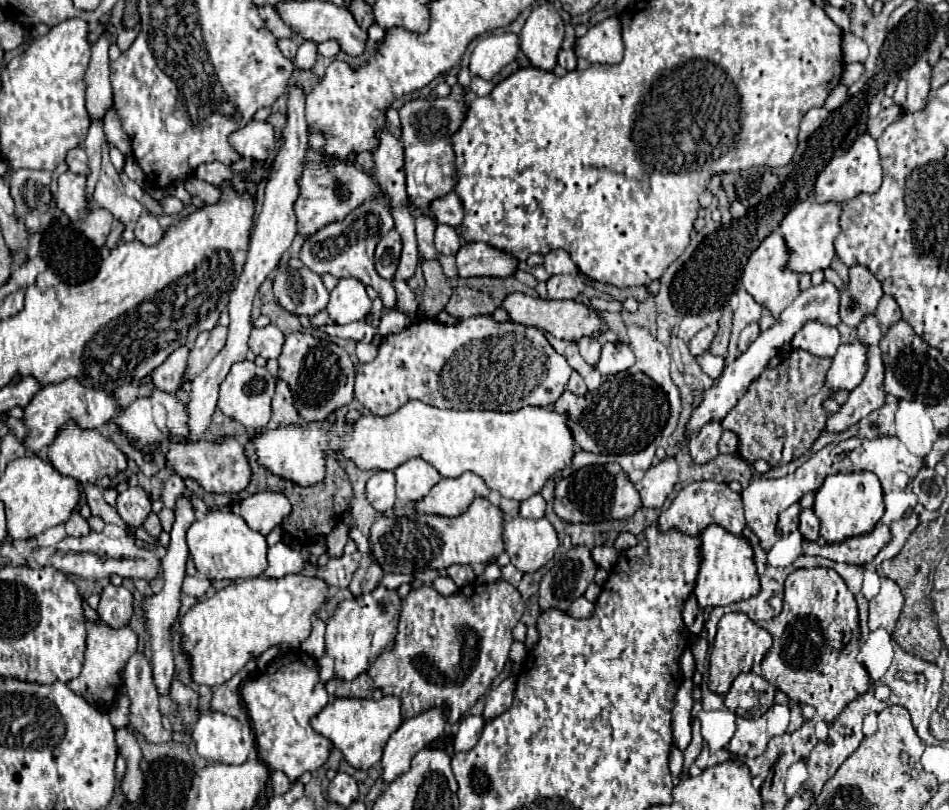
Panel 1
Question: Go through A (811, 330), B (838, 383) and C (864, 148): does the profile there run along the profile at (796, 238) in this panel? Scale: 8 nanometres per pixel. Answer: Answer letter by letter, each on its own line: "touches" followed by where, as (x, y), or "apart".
A: apart
B: apart
C: touches (825, 203)

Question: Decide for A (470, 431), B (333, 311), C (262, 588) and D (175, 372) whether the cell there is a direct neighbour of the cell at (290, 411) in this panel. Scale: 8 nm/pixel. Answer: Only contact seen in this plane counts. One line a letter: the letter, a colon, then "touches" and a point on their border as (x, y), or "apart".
A: touches (281, 425)
B: apart
C: apart
D: apart

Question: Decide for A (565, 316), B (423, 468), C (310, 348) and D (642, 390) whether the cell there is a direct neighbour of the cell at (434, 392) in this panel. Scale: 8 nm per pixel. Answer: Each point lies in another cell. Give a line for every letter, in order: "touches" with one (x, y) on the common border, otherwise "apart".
A: touches (528, 325)
B: apart
C: touches (354, 384)
D: touches (557, 398)

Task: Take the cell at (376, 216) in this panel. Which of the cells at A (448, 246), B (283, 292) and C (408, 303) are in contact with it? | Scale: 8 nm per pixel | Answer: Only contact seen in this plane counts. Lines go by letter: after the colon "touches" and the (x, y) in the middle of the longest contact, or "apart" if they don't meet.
A: apart
B: touches (308, 267)
C: touches (395, 292)

